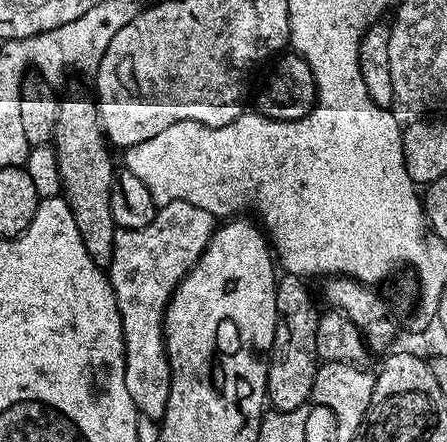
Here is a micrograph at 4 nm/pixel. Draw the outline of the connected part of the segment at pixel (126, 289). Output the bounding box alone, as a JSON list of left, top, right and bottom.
[108,199,215,421]

